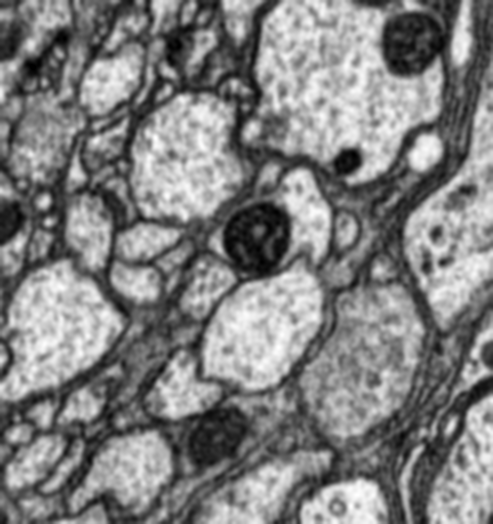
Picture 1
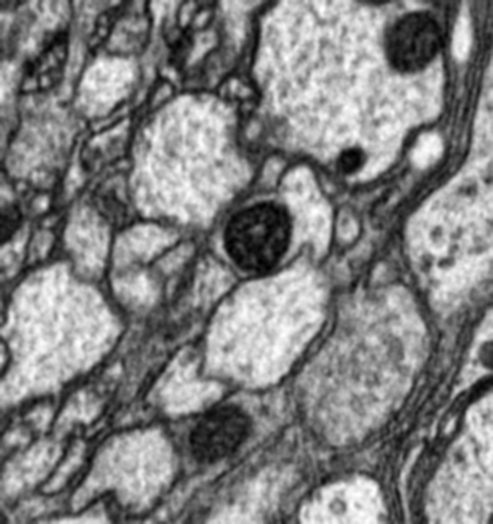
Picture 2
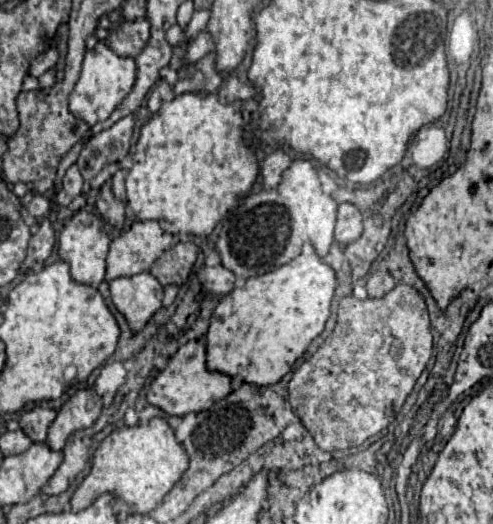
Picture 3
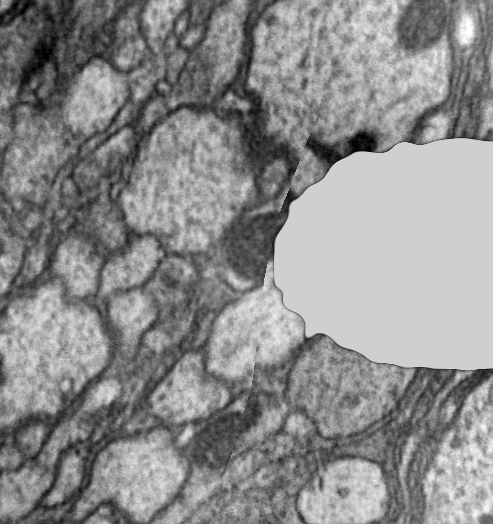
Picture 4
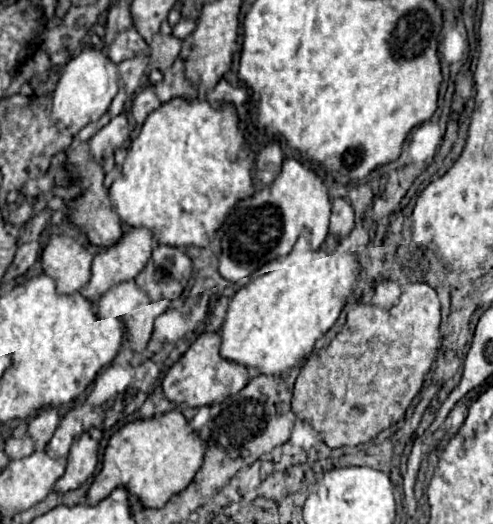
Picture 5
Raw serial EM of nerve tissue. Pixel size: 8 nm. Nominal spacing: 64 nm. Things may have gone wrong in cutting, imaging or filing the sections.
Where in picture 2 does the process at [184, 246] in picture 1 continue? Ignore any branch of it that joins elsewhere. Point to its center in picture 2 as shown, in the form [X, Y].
[176, 261]

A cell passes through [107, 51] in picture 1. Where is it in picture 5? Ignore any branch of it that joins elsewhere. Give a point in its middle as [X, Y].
[131, 45]

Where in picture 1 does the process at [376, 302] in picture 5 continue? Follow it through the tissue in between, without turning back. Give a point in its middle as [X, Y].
[382, 268]

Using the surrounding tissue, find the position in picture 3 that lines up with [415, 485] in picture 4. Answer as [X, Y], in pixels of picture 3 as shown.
[412, 497]

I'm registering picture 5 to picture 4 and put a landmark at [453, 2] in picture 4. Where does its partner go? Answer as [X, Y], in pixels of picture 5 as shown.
[440, 17]

